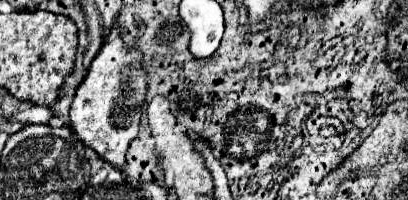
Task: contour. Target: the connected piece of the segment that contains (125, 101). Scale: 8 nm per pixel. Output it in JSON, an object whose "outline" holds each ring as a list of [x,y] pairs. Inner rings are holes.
{"outline":[[[115,22],[109,36],[103,40],[101,50],[91,62],[91,72],[79,86],[71,104],[71,128],[75,136],[89,148],[93,148],[103,160],[121,168],[125,164],[125,152],[139,132],[147,94],[147,70],[143,68],[143,52],[135,46],[125,46],[123,32]]]}

